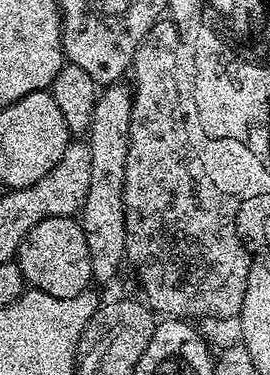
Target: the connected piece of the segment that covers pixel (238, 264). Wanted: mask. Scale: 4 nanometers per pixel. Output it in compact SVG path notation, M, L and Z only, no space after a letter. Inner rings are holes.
M170 18L158 20L153 26L149 26L149 34L141 38L141 46L137 46L137 54L133 58L131 68L133 76L135 72L135 84L133 83L133 118L129 126L129 154L125 158L125 246L127 247L126 263L131 264L139 284L143 287L142 299L152 312L163 318L182 318L188 322L200 322L199 320L231 320L239 315L241 306L245 302L245 286L249 278L249 270L253 259L237 238L235 229L235 217L229 197L205 174L205 170L199 165L189 147L188 130L183 119L183 109L179 106L179 91L177 90L177 66L181 55L181 43L177 26Z

